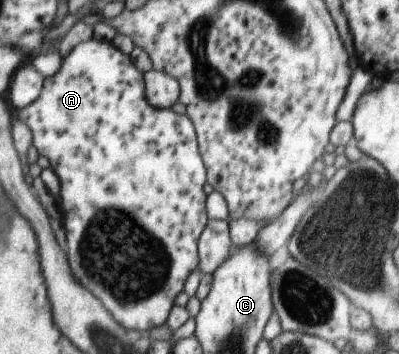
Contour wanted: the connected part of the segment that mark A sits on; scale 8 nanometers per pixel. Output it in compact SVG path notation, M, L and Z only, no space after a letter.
M91 37L80 42L71 52L61 60L61 67L53 78L45 78L45 90L41 94L41 100L30 104L25 110L19 112L19 119L25 120L25 124L35 134L35 146L38 151L51 160L50 166L57 176L61 178L61 208L65 212L65 228L67 228L67 242L69 242L69 264L73 268L75 278L97 296L115 316L130 334L146 334L154 326L163 326L170 317L171 308L176 305L177 297L186 290L186 282L193 271L200 266L199 242L201 235L208 226L208 195L205 192L205 182L208 182L208 168L204 163L198 132L192 119L187 114L177 114L170 109L161 109L151 106L145 96L146 80L144 73L133 64L131 56L124 54L113 42L97 40Z

